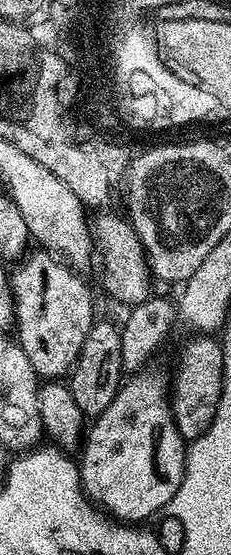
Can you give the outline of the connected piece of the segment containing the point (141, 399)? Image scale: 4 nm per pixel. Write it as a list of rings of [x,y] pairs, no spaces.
[[[148,370],[129,374],[121,382],[114,401],[91,420],[78,455],[84,494],[111,518],[129,525],[143,524],[155,511],[163,512],[184,476],[186,441],[172,416],[169,380]]]

